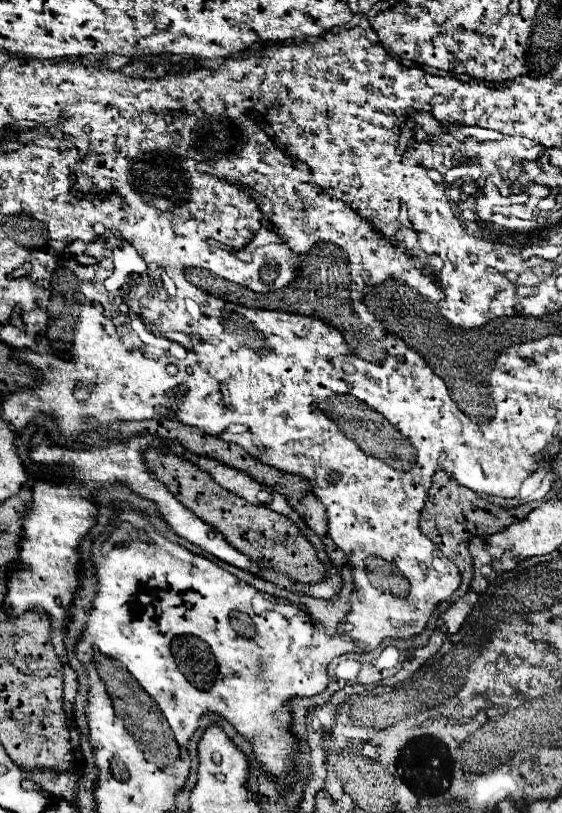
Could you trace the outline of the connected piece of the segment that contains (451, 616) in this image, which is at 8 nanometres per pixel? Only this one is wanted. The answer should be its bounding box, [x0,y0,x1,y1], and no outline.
[441,594,471,636]

